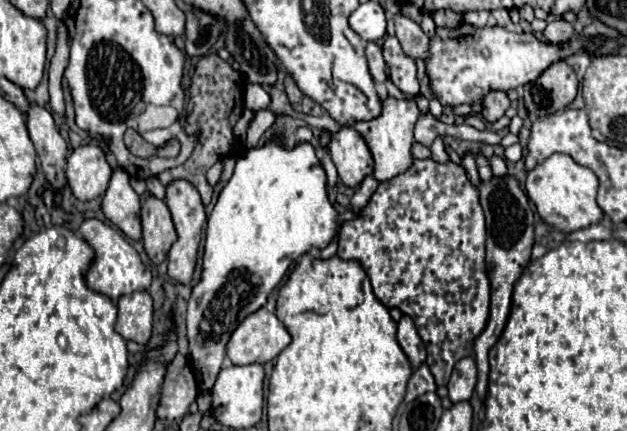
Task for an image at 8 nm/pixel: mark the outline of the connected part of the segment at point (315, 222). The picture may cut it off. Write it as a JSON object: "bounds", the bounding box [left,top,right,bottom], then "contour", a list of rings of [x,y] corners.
{"bounds":[188,141,356,393],"contour":[[[272,141],[260,149],[250,149],[236,161],[234,175],[208,217],[202,277],[188,301],[188,359],[196,369],[202,393],[214,387],[226,345],[240,321],[264,307],[270,291],[300,255],[312,247],[326,247],[338,223],[356,216],[350,209],[338,213],[328,201],[326,173],[310,143],[286,149]]]}

